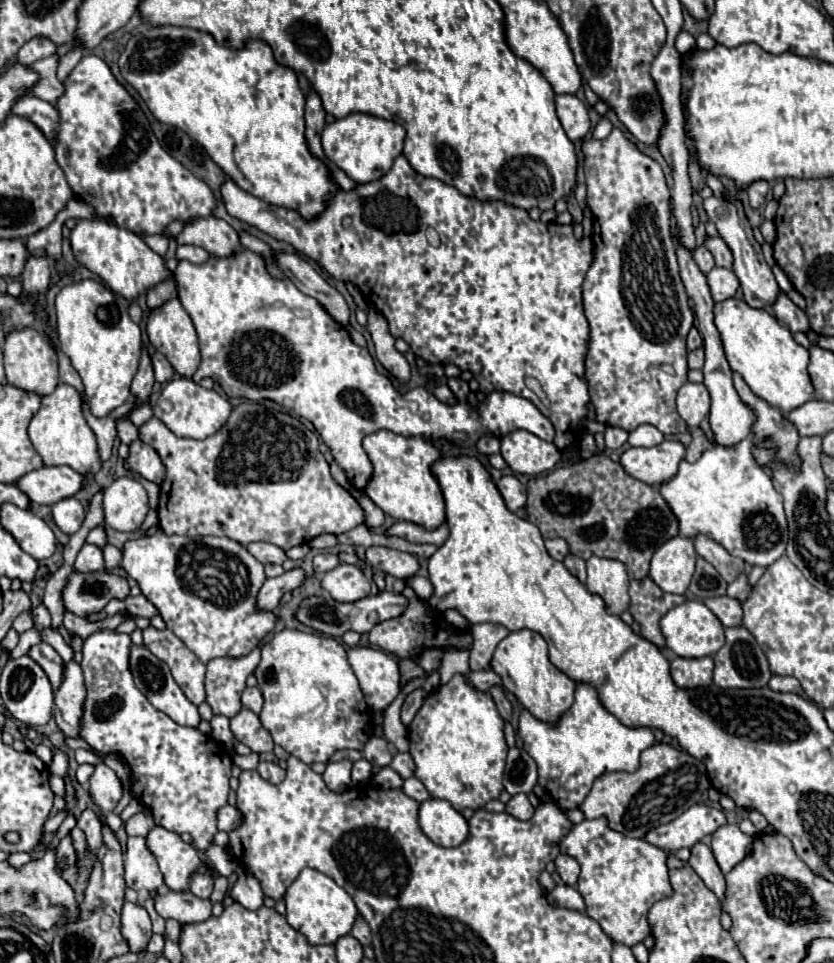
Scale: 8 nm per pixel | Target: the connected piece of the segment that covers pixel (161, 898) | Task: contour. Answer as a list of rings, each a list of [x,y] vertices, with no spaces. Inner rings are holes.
[[[189,890],[157,892],[153,900],[155,900],[155,910],[161,918],[165,918],[165,920],[173,918],[183,926],[195,924],[195,922],[205,922],[211,916],[211,902],[193,896]]]

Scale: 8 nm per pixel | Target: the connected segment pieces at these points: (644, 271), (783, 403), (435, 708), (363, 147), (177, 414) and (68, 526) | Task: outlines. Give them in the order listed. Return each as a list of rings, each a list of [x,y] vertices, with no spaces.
[[[613,130],[605,140],[583,142],[587,202],[593,212],[595,260],[583,282],[583,306],[591,328],[589,352],[585,358],[585,378],[591,402],[597,408],[597,420],[609,426],[633,432],[641,424],[651,424],[665,436],[685,434],[689,426],[675,410],[675,396],[687,382],[685,338],[693,326],[693,312],[685,286],[679,278],[677,256],[671,240],[669,190],[661,166],[641,154],[621,130]]]
[[[729,298],[715,304],[715,324],[721,334],[729,366],[743,376],[747,386],[759,398],[777,406],[781,412],[791,412],[793,408],[815,400],[815,386],[807,372],[809,352],[793,340],[791,332],[781,326],[775,316],[765,310],[749,308],[745,300]]]
[[[461,674],[435,688],[425,698],[421,710],[409,726],[409,752],[415,760],[415,778],[419,778],[433,798],[451,802],[455,810],[483,808],[503,790],[503,768],[507,742],[503,718],[487,692],[473,690]]]
[[[353,112],[345,118],[339,118],[331,124],[327,124],[321,134],[321,140],[323,140],[325,156],[333,164],[337,164],[357,184],[365,184],[365,182],[379,180],[381,176],[385,176],[385,172],[389,172],[389,168],[393,166],[393,160],[403,150],[405,128],[401,124],[385,120],[385,118]]]
[[[175,378],[169,380],[167,386],[163,386],[161,396],[153,408],[153,414],[177,436],[185,438],[195,438],[201,440],[205,436],[215,434],[229,418],[233,406],[229,404],[227,398],[217,394],[215,390],[205,390],[203,386],[195,384],[193,380],[187,378]]]
[[[65,498],[53,504],[53,520],[65,534],[75,534],[83,520],[85,520],[85,508],[77,498]]]

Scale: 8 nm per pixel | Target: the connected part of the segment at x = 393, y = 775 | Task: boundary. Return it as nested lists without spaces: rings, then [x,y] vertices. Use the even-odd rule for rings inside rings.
[[[385,766],[385,768],[375,776],[375,784],[379,784],[381,788],[401,788],[401,786],[403,786],[403,778],[397,776],[397,772],[393,772],[389,766]]]

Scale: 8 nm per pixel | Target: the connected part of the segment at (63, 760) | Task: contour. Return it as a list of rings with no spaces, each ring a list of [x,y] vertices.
[[[54,749],[53,750],[53,760],[49,771],[51,774],[64,777],[68,771],[69,763],[68,757],[65,752]]]

